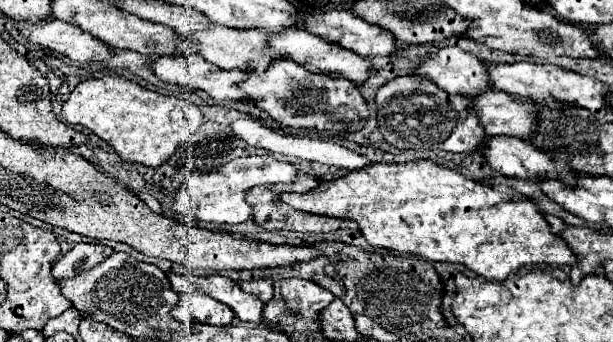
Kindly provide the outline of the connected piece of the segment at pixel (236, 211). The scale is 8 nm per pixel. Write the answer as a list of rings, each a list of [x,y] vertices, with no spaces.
[[[246,156],[236,158],[224,166],[220,166],[216,172],[206,174],[190,174],[188,180],[180,186],[172,210],[194,220],[202,222],[216,222],[216,224],[240,224],[250,218],[250,206],[244,200],[246,190],[258,184],[276,184],[296,178],[296,166],[288,162],[280,162],[272,156]]]

